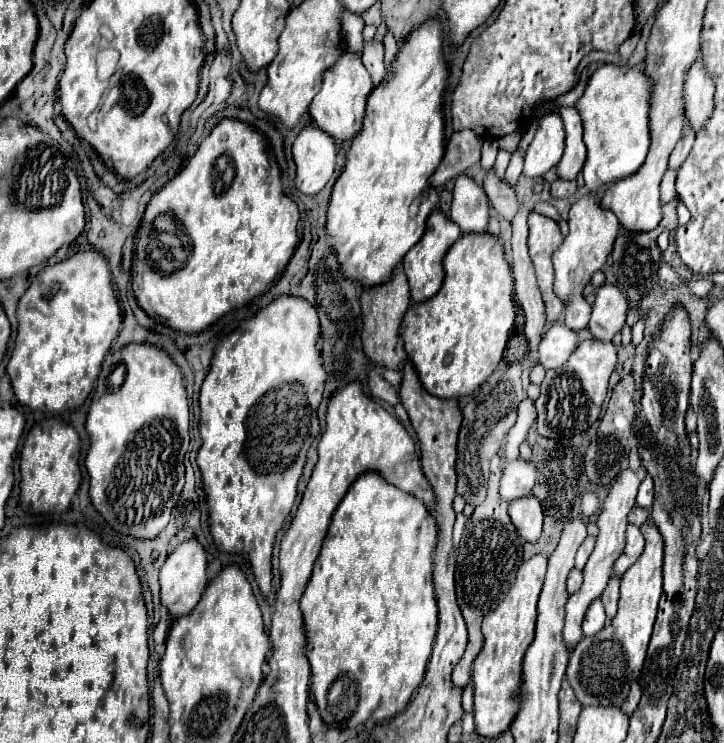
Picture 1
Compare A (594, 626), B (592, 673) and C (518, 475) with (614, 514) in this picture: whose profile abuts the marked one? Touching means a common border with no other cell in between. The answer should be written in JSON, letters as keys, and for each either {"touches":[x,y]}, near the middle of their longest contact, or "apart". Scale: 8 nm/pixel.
{"A":{"touches":[585,615]},"B":{"touches":[576,644]},"C":"apart"}

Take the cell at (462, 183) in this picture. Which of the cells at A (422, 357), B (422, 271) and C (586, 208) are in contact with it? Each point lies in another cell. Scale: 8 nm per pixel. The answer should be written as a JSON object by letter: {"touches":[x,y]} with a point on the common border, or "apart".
{"A":{"touches":[475,232]},"B":{"touches":[455,224]},"C":"apart"}

